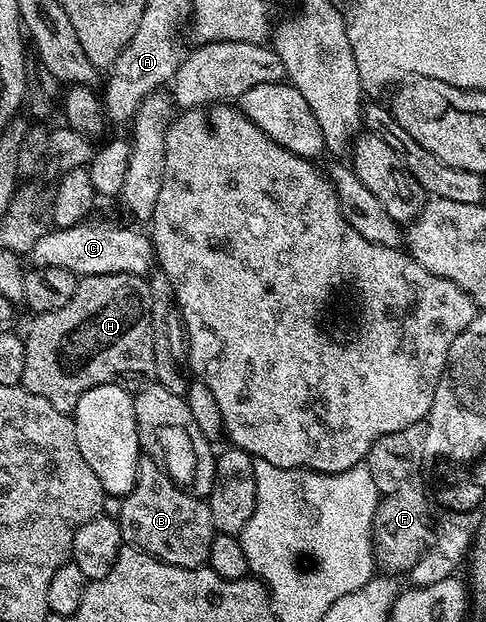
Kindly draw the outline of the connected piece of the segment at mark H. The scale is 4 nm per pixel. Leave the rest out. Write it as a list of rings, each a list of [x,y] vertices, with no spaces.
[[[110,273],[84,277],[73,291],[73,299],[57,311],[38,314],[25,332],[25,375],[23,388],[41,395],[57,407],[57,411],[74,414],[77,399],[95,385],[138,386],[155,376],[153,359],[153,327],[151,326],[151,286],[146,280],[128,273]]]

